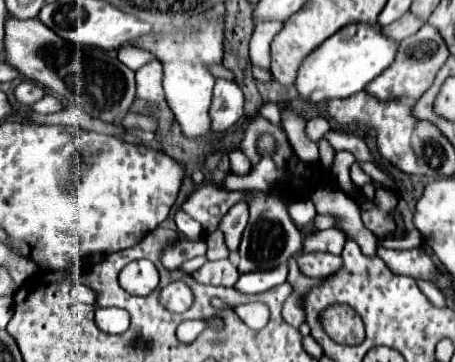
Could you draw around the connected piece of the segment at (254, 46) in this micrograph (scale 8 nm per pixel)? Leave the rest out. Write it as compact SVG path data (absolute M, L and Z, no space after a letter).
M261 22L253 30L251 38L251 48L249 48L249 58L253 66L263 68L265 72L271 72L271 58L269 58L269 44L271 38L281 30L283 22Z

